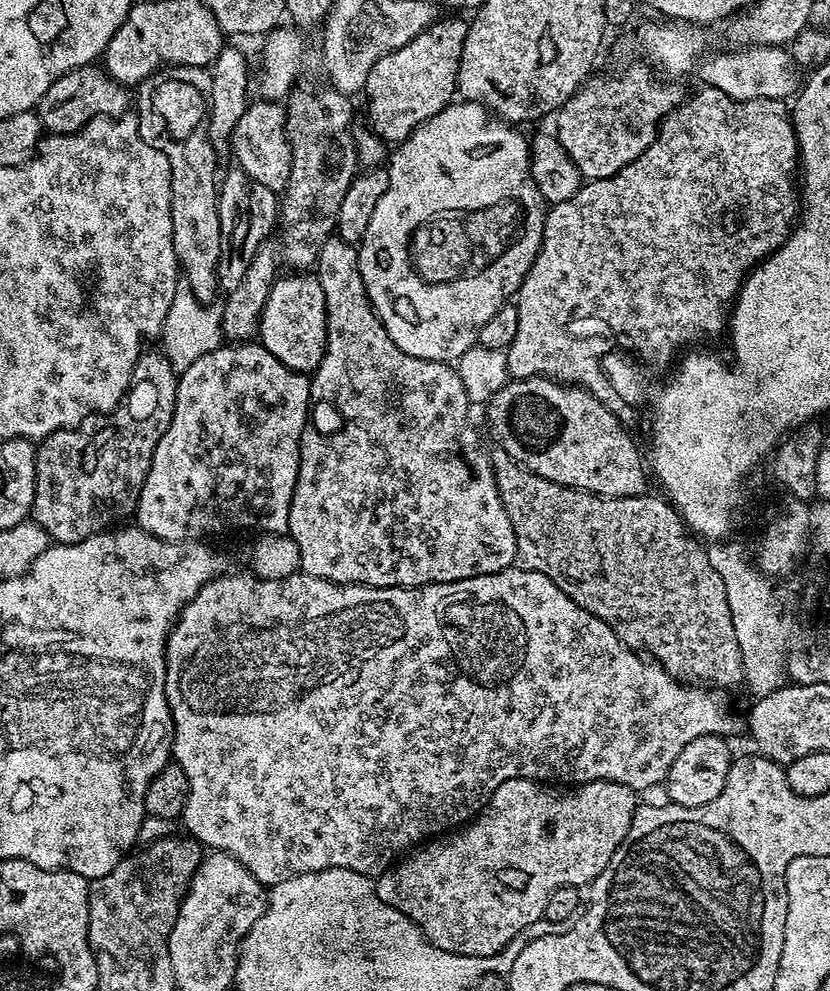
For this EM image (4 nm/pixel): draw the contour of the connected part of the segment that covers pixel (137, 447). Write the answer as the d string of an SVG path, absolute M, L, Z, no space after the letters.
M141 351L132 371L132 383L128 385L124 399L114 411L87 416L75 428L60 428L36 444L36 493L30 520L46 530L49 541L77 544L111 529L120 522L115 520L120 520L123 516L131 517L135 513L154 450L172 421L177 379L178 372L172 368L163 351Z

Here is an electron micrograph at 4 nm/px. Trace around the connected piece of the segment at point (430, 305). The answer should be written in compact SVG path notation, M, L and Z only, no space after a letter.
M453 102L443 108L434 118L415 128L411 136L395 149L392 156L392 165L387 165L388 189L382 198L378 198L378 206L374 206L374 214L370 214L370 226L366 226L366 234L360 239L356 261L360 267L360 277L366 288L372 311L382 322L386 334L406 354L423 360L455 361L473 347L478 338L478 330L498 314L498 310L509 303L520 291L520 283L526 278L530 266L540 249L546 202L536 189L530 171L530 150L526 140L519 136L519 131L509 130L503 123L492 124L493 117L482 104L471 102Z

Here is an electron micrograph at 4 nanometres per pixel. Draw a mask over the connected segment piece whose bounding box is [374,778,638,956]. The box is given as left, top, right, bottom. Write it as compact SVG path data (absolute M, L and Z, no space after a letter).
M514 778L502 782L498 790L488 799L487 805L480 809L478 815L467 821L463 826L449 831L447 834L441 834L419 846L413 847L407 854L401 855L391 866L384 869L375 877L374 883L378 898L386 902L394 910L398 910L406 918L410 918L422 930L422 934L434 946L442 950L450 950L454 954L466 954L467 956L489 956L506 942L510 942L515 936L527 933L527 928L531 924L541 923L544 920L544 911L546 910L546 898L554 894L562 886L588 886L596 879L602 870L606 870L606 862L614 858L614 850L618 850L620 843L626 838L630 830L630 822L634 818L638 807L637 789L630 786L622 786L622 782L610 782L609 780L595 780L589 784L578 784L575 786L549 786L544 782L534 780L523 780Z

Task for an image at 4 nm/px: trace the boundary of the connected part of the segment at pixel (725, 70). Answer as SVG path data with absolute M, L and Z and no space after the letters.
M755 45L738 48L732 51L714 54L707 58L703 57L696 68L700 81L705 87L722 90L735 101L756 101L756 100L781 100L791 97L799 87L800 78L796 76L796 66L792 63L791 55L787 49L779 45Z

